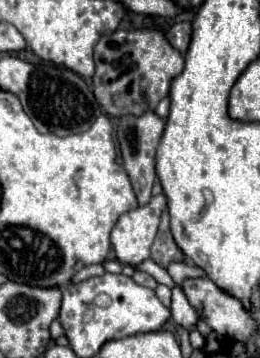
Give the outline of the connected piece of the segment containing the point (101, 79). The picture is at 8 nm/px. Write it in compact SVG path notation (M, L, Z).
M120 29L102 37L94 47L94 95L104 111L112 117L126 113L140 115L146 109L156 109L160 99L170 93L170 83L184 69L184 57L170 45L158 29Z

